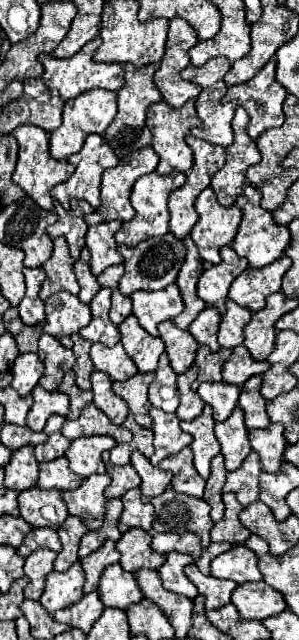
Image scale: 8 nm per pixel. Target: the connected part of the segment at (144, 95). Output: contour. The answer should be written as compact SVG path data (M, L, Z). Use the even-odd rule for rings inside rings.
M125 64L123 68L125 68L125 84L117 92L119 94L119 98L117 98L119 110L117 110L117 116L113 118L113 122L109 124L109 128L103 134L103 138L109 142L109 146L113 148L113 152L119 158L125 158L131 152L135 152L135 150L139 150L139 148L143 148L143 146L147 146L151 142L151 132L145 126L145 110L149 108L149 104L163 100L161 92L153 86L153 74L159 68L157 64L145 64L145 66Z

